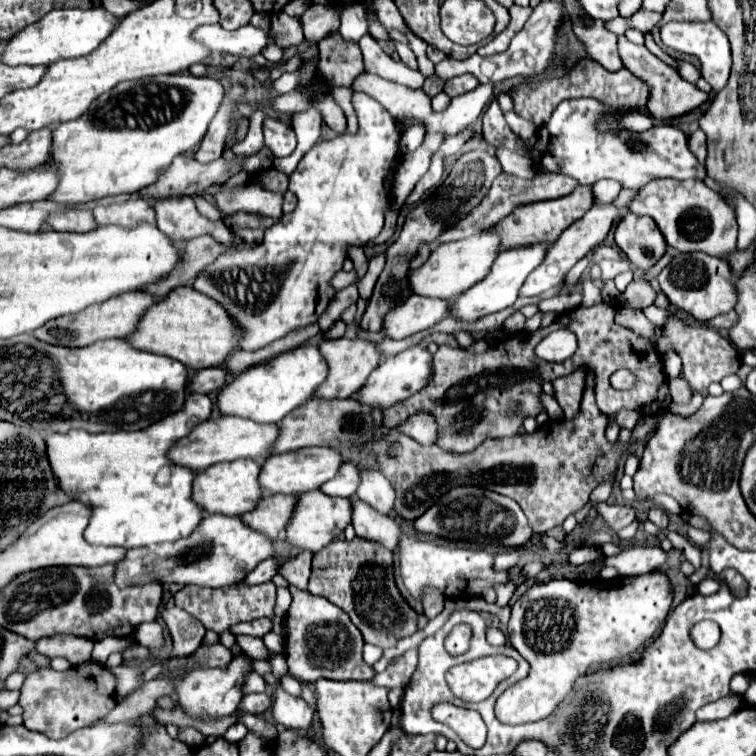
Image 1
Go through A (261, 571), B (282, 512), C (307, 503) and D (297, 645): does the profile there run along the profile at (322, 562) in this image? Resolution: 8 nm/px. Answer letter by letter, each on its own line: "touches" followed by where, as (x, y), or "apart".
A: apart
B: apart
C: touches (326, 545)
D: touches (341, 609)

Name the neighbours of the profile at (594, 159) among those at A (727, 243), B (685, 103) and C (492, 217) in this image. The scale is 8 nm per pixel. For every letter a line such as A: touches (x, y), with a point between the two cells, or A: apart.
A: touches (672, 178)
B: touches (662, 121)
C: touches (565, 175)

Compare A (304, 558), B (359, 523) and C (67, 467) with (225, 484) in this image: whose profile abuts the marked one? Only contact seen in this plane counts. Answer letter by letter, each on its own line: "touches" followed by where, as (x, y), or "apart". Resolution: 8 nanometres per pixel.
A: apart
B: apart
C: touches (191, 495)

